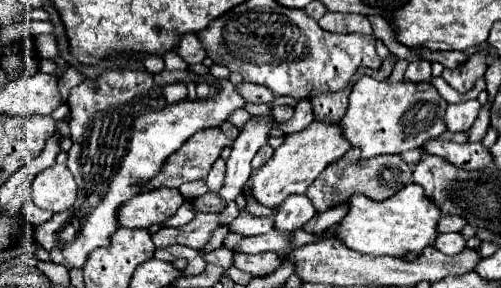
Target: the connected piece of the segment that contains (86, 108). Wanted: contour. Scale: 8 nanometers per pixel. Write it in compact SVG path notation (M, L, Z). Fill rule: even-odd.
M106 70L98 80L84 80L76 88L70 90L70 98L66 102L70 106L70 138L72 138L72 148L68 150L68 160L66 166L72 172L76 184L78 184L78 200L72 204L70 212L60 212L54 214L46 224L36 226L36 242L48 250L50 262L62 264L68 270L72 268L82 268L84 262L88 260L88 254L96 248L110 245L110 236L118 230L118 220L116 212L124 200L130 200L134 194L138 194L140 182L150 180L158 168L162 168L164 160L174 154L192 134L204 130L204 128L216 128L222 122L230 118L230 114L238 108L246 106L246 100L238 94L236 86L230 80L218 80L212 74L198 76L190 70L184 72L160 72L160 74L150 74L144 70ZM198 82L206 82L212 86L212 96L210 98L186 98L180 102L168 102L164 98L164 86L168 84L188 84L196 86Z

